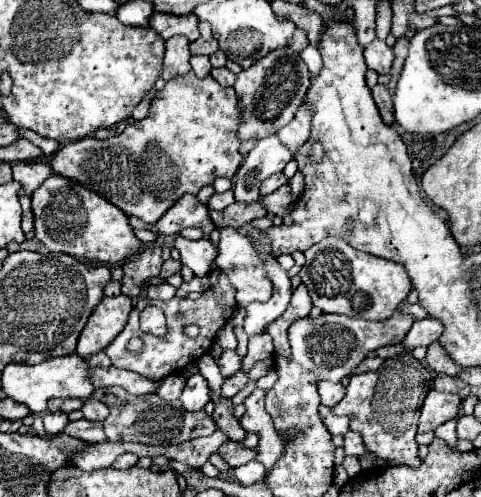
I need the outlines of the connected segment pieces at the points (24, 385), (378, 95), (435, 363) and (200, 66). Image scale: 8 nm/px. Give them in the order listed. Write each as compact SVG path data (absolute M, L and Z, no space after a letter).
M61 356L61 358L45 358L45 362L39 364L27 364L27 362L11 362L5 366L1 374L1 392L19 402L25 404L33 414L45 412L47 410L47 400L49 398L83 398L87 400L93 394L93 384L87 378L87 362L77 356Z
M375 84L371 88L371 94L373 94L373 100L381 112L381 118L385 124L393 124L393 108L391 108L391 92L383 86L383 84Z
M433 342L427 348L427 366L435 372L443 372L449 376L457 376L463 370L463 366L457 366L453 358L449 358L449 352L439 342Z
M193 56L191 58L191 68L193 72L199 76L199 78L205 78L211 70L211 64L209 64L209 56Z

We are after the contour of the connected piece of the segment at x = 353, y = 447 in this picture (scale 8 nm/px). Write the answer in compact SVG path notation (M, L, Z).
M349 430L349 432L345 434L343 448L345 448L345 454L357 456L357 458L361 458L361 456L365 456L365 454L367 454L367 450L365 450L365 444L363 444L363 438L361 438L361 434L357 434L357 432L353 432L353 430Z

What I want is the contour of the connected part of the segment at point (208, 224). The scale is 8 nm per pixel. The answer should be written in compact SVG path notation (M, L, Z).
M185 194L179 202L175 202L173 208L169 208L159 222L155 224L155 230L161 234L179 234L183 228L195 226L201 228L205 234L213 232L215 226L209 216L209 208L197 200L193 194Z

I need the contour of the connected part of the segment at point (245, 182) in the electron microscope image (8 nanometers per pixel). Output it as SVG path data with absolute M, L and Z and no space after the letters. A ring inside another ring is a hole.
M275 136L261 138L255 148L245 156L243 164L239 166L233 178L233 192L235 200L239 202L253 202L259 198L259 184L285 168L285 164L293 158L291 150Z

